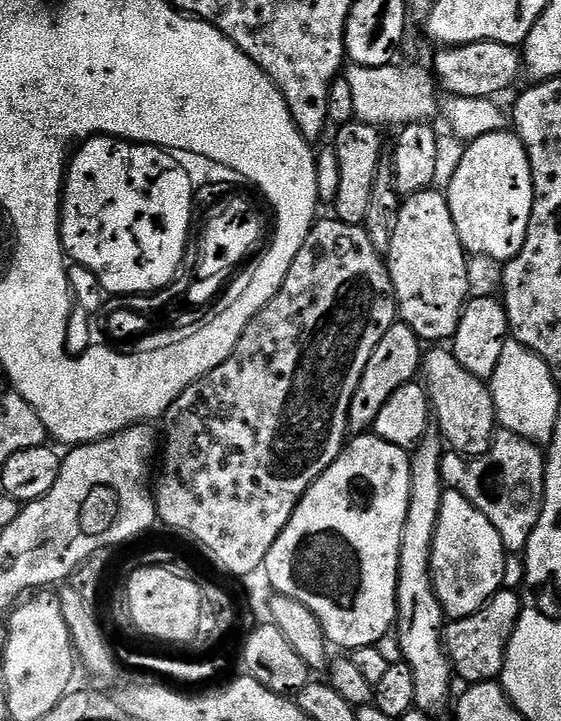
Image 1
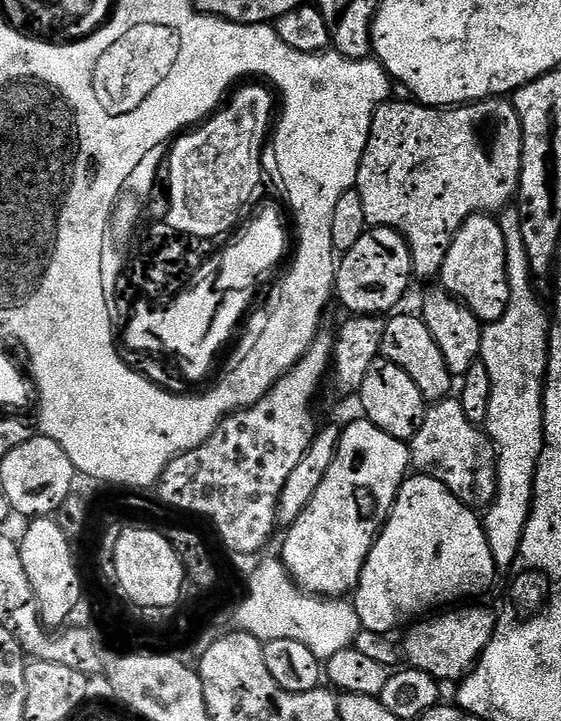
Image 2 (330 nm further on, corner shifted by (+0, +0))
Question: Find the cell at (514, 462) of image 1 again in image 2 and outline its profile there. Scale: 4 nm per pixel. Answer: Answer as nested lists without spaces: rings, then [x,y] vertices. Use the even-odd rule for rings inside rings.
[[[459,399],[435,401],[425,411],[422,426],[410,441],[410,464],[419,475],[429,476],[442,482],[455,498],[460,499],[473,510],[487,509],[496,496],[496,447],[489,440],[487,431],[481,430],[470,422],[470,418],[466,418]]]

